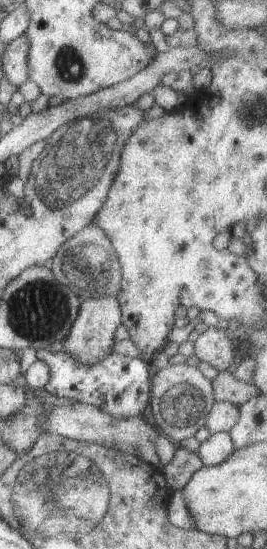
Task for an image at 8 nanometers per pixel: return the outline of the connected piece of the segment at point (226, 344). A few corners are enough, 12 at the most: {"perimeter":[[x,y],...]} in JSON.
{"perimeter":[[210,327],[194,354],[223,373],[238,358],[226,328]]}

